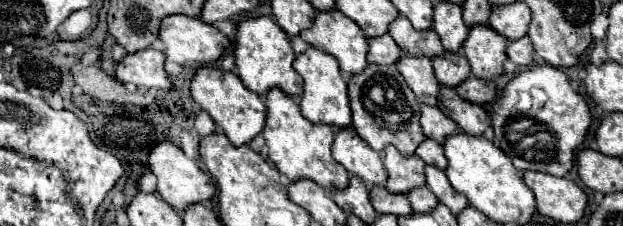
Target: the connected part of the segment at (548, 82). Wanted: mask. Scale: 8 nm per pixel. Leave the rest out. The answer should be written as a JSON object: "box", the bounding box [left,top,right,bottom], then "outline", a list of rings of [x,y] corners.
{"box":[492,66,592,176],"outline":[[[532,66],[530,70],[512,78],[502,98],[492,106],[492,128],[500,140],[500,148],[514,162],[516,170],[546,172],[552,176],[566,176],[578,148],[582,146],[592,114],[586,100],[570,86],[568,76],[560,68]]]}

